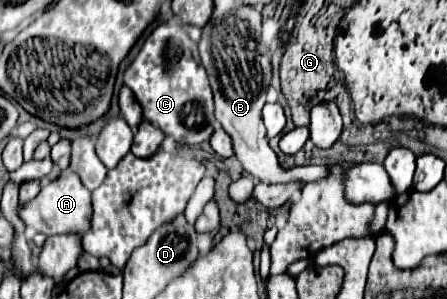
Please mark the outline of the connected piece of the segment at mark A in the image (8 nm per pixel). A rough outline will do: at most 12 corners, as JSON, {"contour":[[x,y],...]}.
{"contour":[[60,171],[18,205],[26,227],[44,235],[90,227],[90,191]]}

